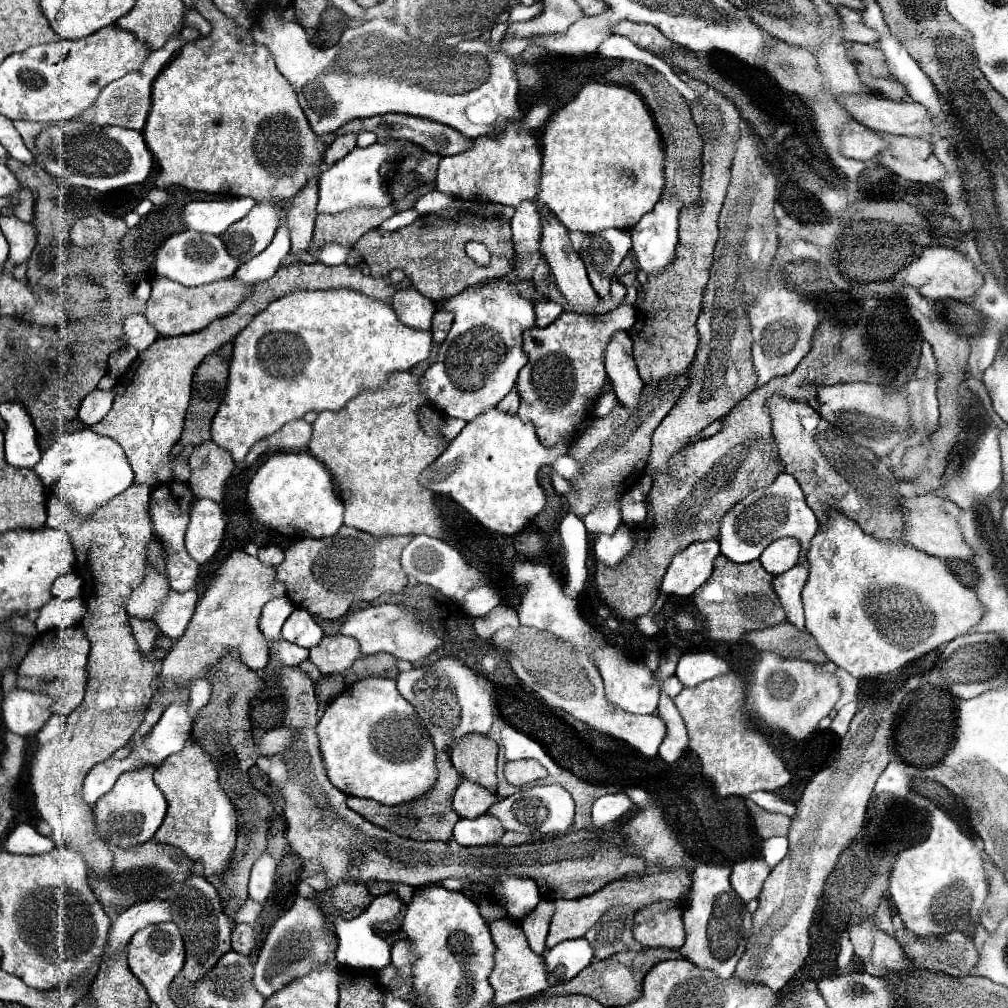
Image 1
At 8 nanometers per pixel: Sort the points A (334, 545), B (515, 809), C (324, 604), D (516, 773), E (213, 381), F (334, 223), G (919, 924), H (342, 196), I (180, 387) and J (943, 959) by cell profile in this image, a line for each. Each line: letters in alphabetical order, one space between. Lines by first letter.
A C
B
D
E
F
G
H
I
J

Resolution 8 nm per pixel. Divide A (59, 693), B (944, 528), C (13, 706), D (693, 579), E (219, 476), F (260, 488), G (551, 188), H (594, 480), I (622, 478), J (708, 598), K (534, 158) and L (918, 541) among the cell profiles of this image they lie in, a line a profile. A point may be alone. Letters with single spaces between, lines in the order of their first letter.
A
B L
C
D
E
F
G
H I
J
K

